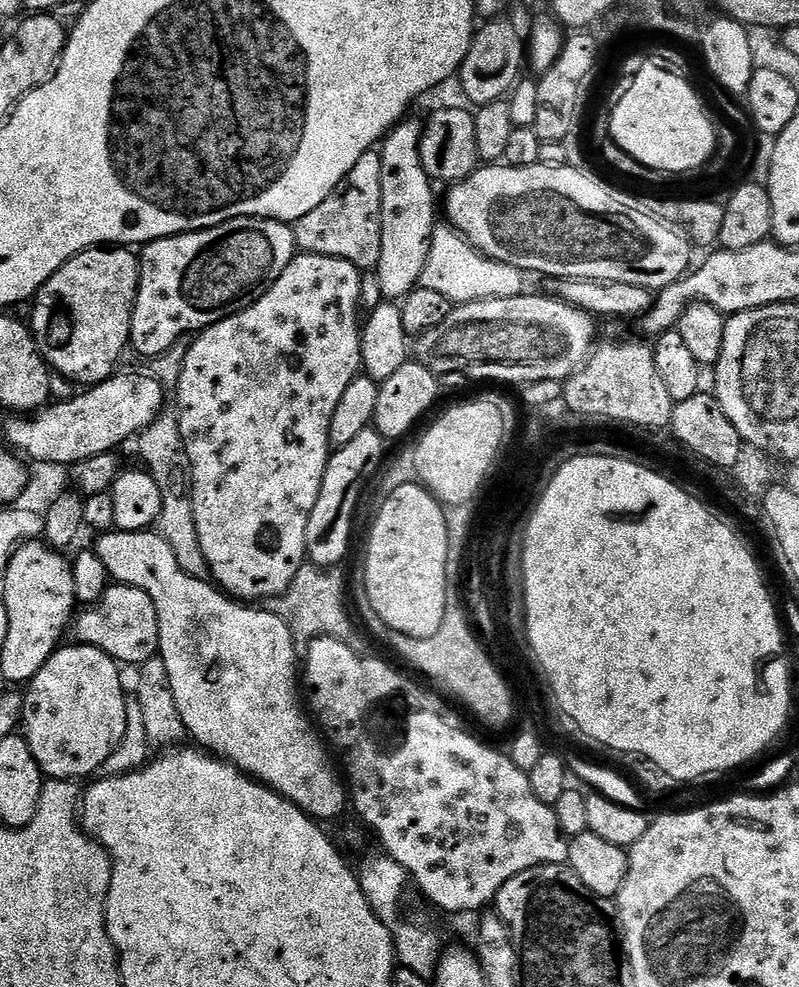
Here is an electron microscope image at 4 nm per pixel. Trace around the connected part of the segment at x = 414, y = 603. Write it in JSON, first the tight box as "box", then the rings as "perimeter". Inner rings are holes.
{"box":[364,482,447,638],"perimeter":[[[400,482],[393,493],[383,497],[384,505],[380,508],[380,513],[376,516],[376,521],[372,524],[372,533],[368,536],[368,557],[364,560],[364,588],[368,591],[367,607],[377,611],[378,618],[390,626],[390,630],[398,630],[398,634],[406,634],[410,638],[430,638],[438,634],[438,626],[442,626],[442,618],[446,618],[447,602],[447,578],[446,578],[446,558],[447,558],[447,518],[445,516],[445,505],[440,503],[431,492],[420,482],[406,484]]]}

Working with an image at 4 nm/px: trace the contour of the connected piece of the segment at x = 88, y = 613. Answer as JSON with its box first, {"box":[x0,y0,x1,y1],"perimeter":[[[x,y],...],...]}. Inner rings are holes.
{"box":[74,583,160,666],"perimeter":[[[113,583],[95,605],[85,607],[74,620],[75,639],[81,644],[92,644],[127,666],[141,666],[159,653],[160,634],[157,607],[148,592],[138,587]]]}

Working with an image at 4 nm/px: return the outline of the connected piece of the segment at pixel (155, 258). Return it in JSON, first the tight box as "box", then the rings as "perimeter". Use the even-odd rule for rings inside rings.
{"box":[131,216,297,357],"perimeter":[[[257,216],[234,218],[213,228],[203,228],[200,232],[184,232],[181,236],[151,240],[139,253],[140,289],[132,315],[131,347],[136,347],[144,356],[163,357],[179,340],[189,335],[187,332],[199,334],[226,317],[254,306],[254,302],[258,302],[258,298],[262,298],[262,294],[282,278],[297,252],[296,233],[291,223],[263,220]]]}

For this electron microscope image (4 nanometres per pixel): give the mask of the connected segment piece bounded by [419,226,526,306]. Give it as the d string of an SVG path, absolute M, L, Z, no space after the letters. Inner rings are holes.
M438 226L430 242L430 258L426 258L426 270L422 270L419 287L435 290L452 301L453 305L469 304L475 300L514 298L525 291L525 273L506 262L491 260L460 235L451 226Z

